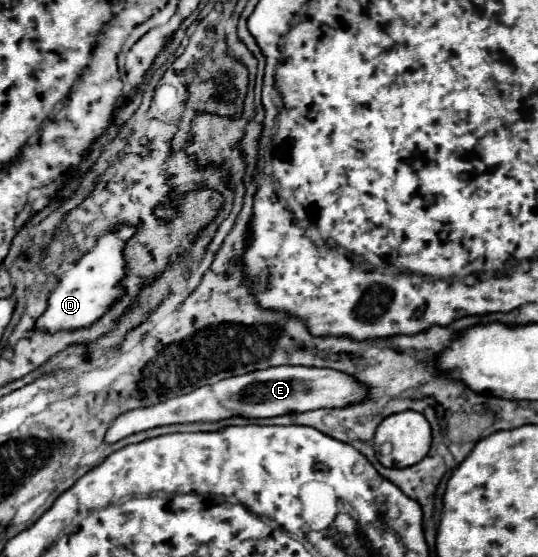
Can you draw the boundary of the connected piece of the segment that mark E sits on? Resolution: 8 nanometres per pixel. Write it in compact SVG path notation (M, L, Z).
M276 366L266 370L248 372L242 376L232 376L220 380L218 384L196 388L186 396L176 396L146 408L134 408L134 412L124 412L106 430L104 442L112 444L130 434L150 430L166 424L184 422L218 422L232 416L242 418L270 418L280 414L296 414L318 408L344 408L352 402L360 402L366 396L366 386L362 386L354 376L348 376L330 368L306 368L306 366Z

